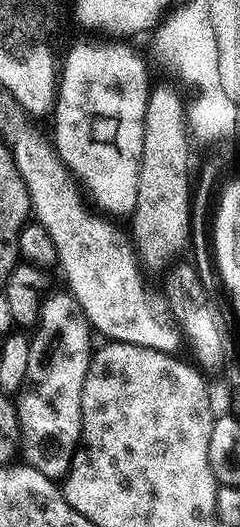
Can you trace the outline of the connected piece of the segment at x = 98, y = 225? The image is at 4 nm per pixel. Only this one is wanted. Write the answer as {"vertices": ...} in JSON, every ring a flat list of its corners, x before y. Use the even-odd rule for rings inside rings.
{"vertices":[[43,133,36,138,24,134,20,138,20,146,22,158,16,167,28,189,32,214,35,221,50,232,58,270,64,273,68,290,76,297,77,304,81,306,77,307,88,319,88,325,97,335,105,334,103,337,113,342,138,344,163,354,176,354,182,346,180,331,163,313,160,315,156,311,144,288,144,280,140,276,142,267,131,241,116,234,111,221,89,209,76,179,69,175,55,145,49,139,47,142]]}

